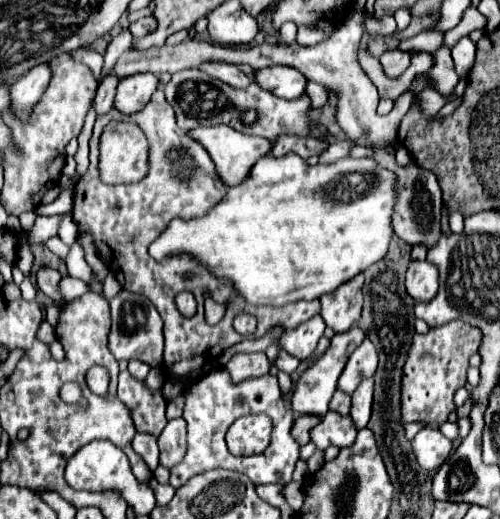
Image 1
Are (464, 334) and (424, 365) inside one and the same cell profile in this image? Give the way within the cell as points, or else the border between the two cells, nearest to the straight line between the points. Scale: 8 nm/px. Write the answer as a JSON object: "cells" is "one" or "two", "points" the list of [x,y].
{"cells":"one","points":[[444,362],[427,365]]}

